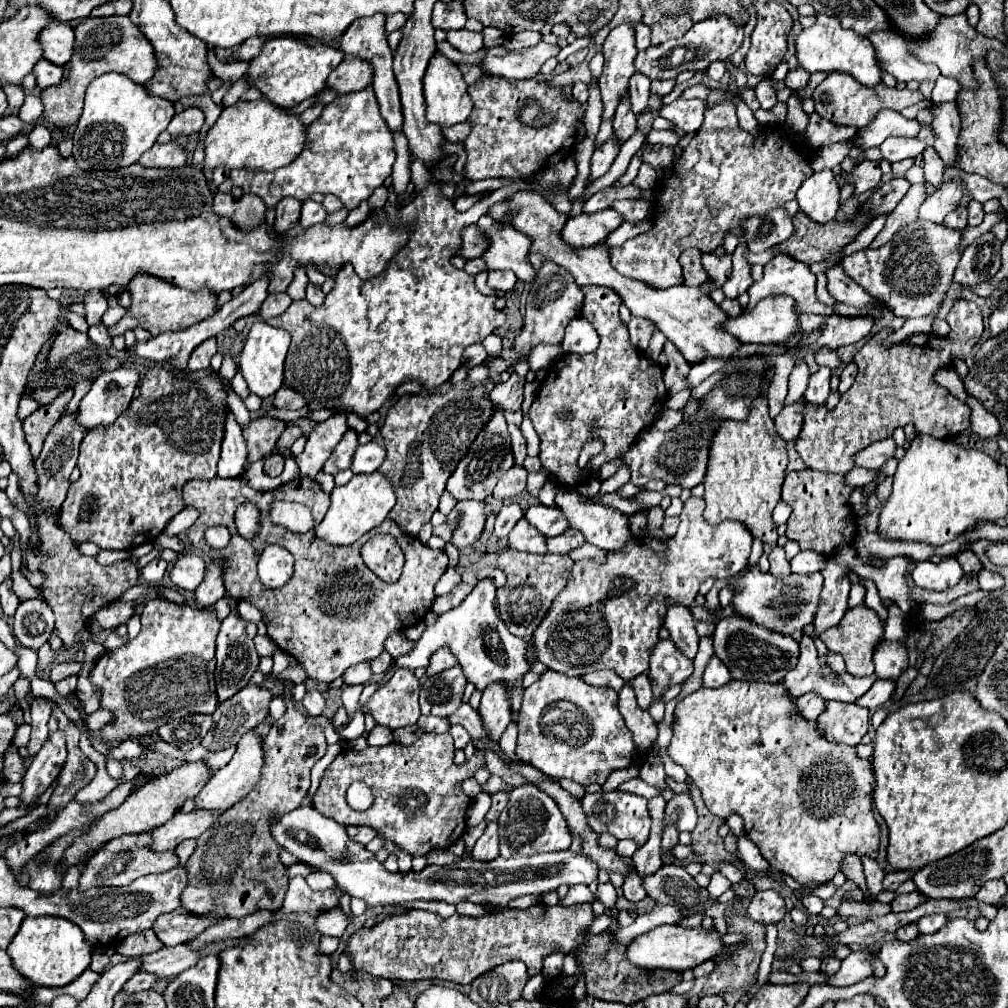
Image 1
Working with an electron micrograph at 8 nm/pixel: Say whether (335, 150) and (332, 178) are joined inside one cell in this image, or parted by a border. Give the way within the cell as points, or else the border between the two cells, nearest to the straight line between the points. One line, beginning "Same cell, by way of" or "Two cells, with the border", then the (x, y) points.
Same cell, by way of (334, 164)

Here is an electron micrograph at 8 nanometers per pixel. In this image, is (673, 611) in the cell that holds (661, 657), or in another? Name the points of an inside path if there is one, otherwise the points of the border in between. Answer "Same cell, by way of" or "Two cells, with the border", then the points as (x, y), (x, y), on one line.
Two cells, with the border (670, 639), (674, 642), (676, 648), (681, 650), (682, 654), (689, 658), (689, 661), (692, 661)

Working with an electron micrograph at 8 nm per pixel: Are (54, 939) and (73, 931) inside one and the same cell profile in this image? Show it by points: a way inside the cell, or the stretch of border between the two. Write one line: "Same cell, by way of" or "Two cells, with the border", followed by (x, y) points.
Same cell, by way of (69, 935)

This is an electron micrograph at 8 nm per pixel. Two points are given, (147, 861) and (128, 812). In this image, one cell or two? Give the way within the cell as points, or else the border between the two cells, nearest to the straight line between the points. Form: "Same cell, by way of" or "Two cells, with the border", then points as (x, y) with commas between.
Two cells, with the border (92, 852), (100, 850), (102, 846), (108, 845), (108, 842), (110, 842), (110, 840), (115, 840), (120, 836), (125, 836), (126, 834), (149, 833)

